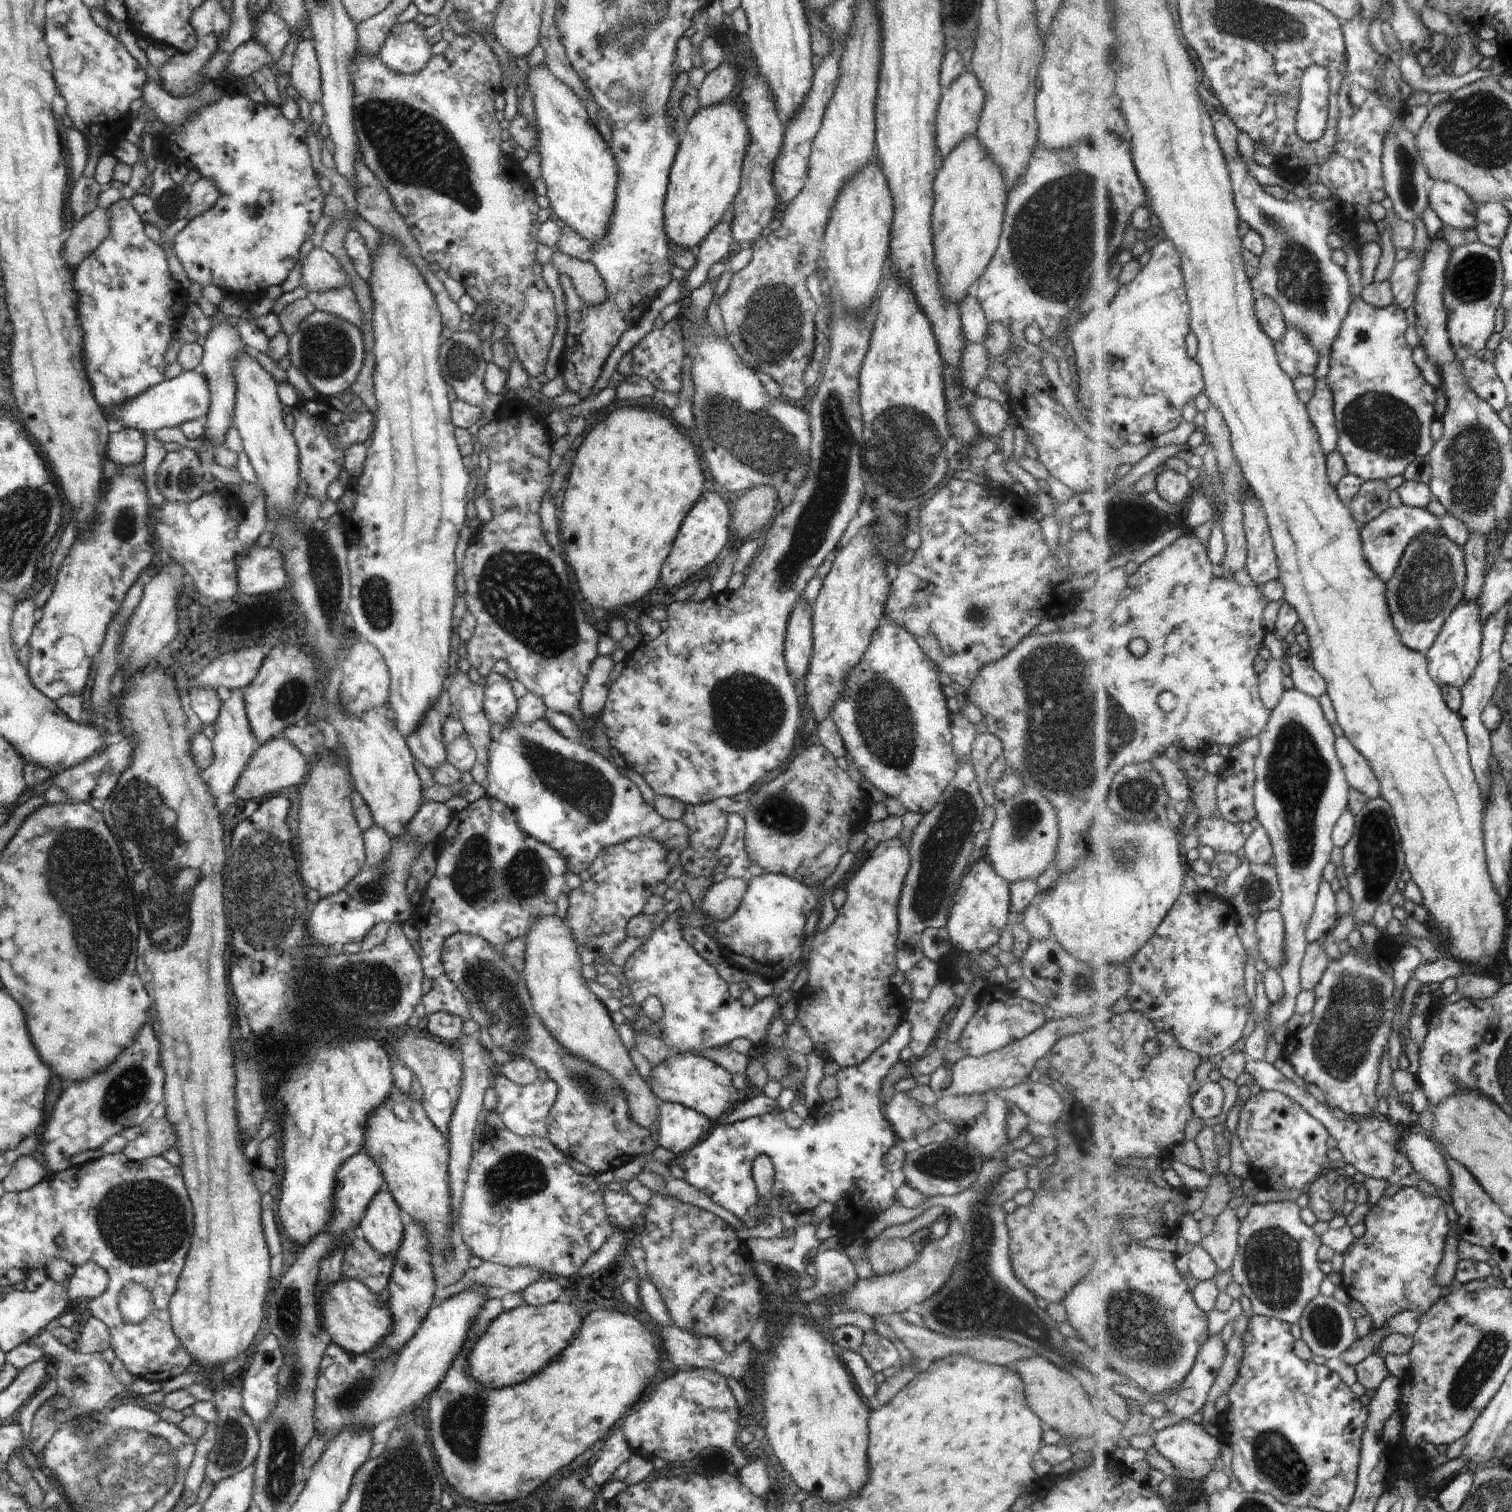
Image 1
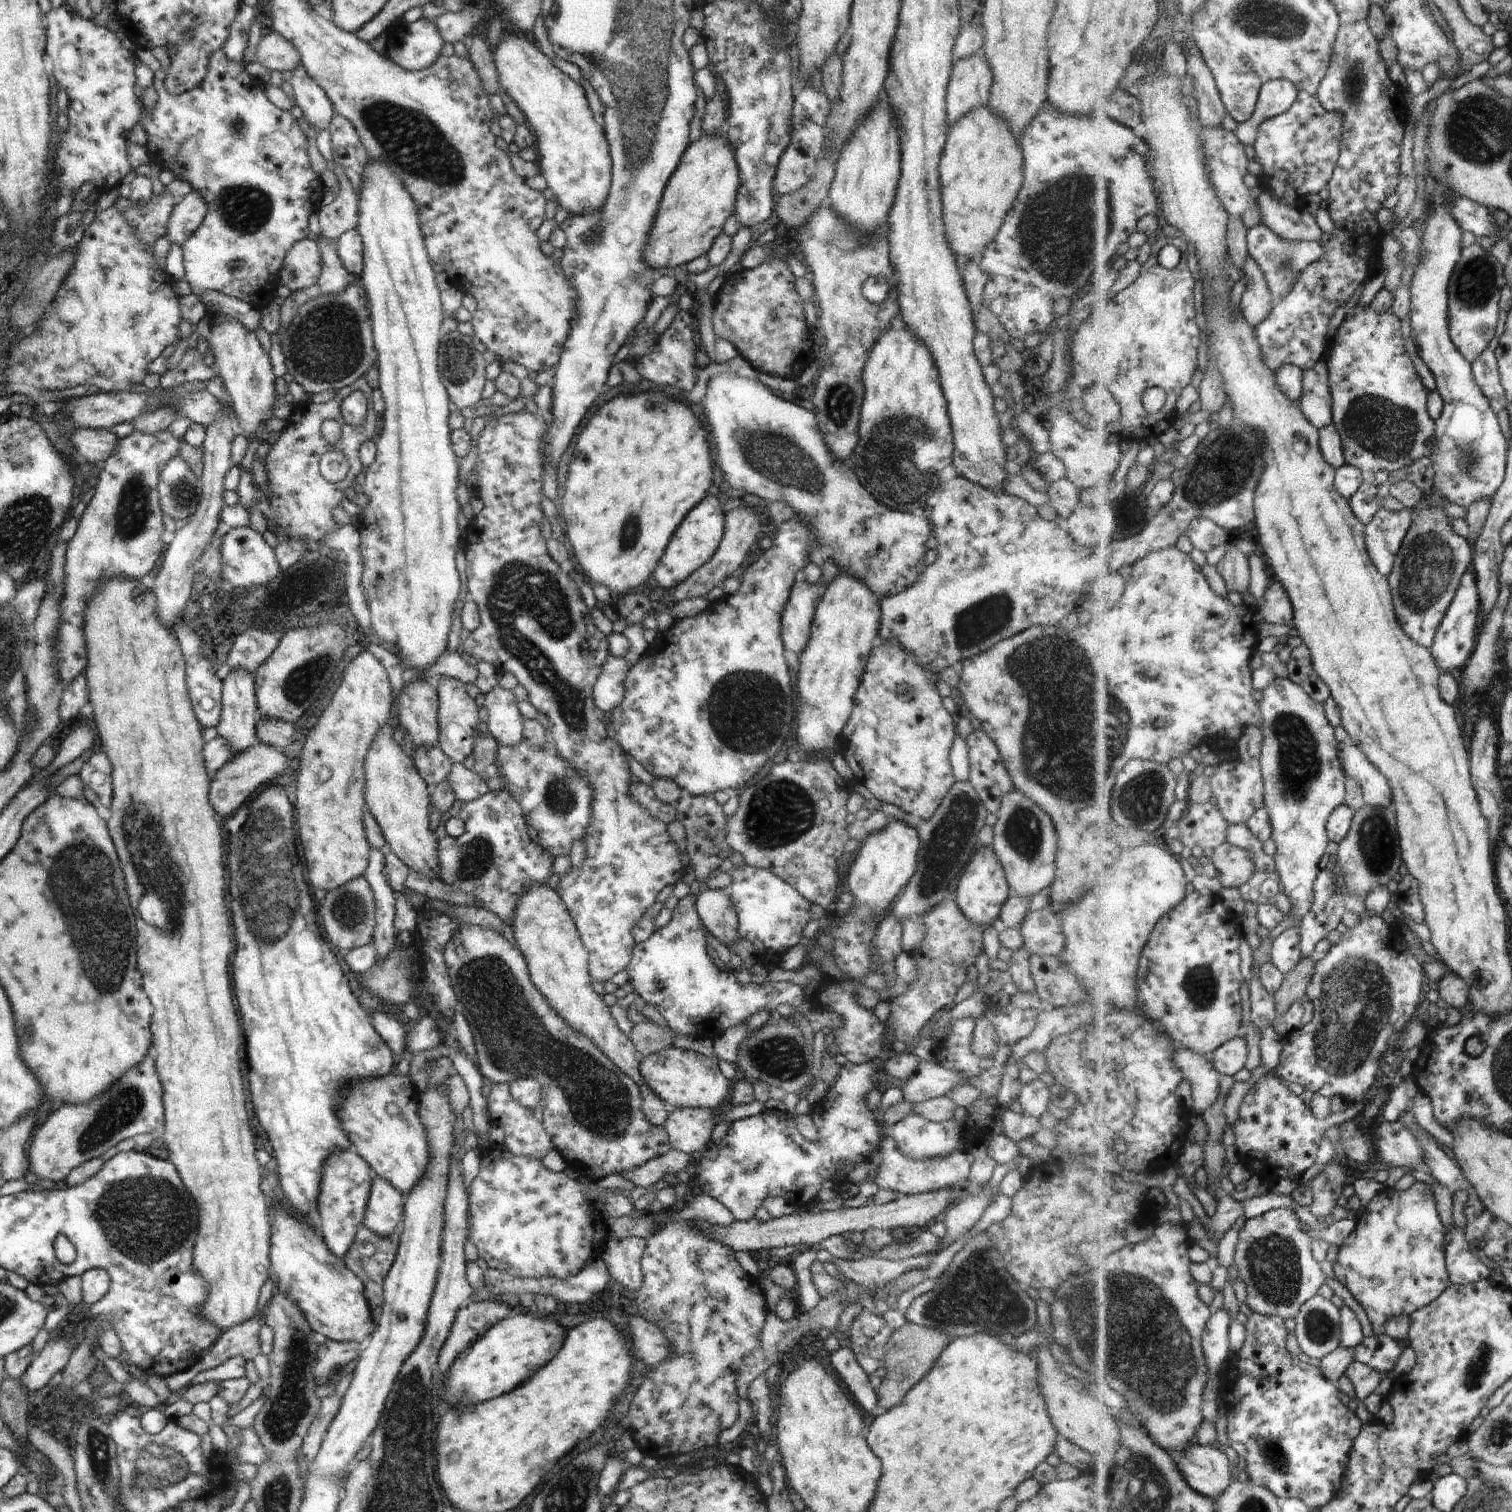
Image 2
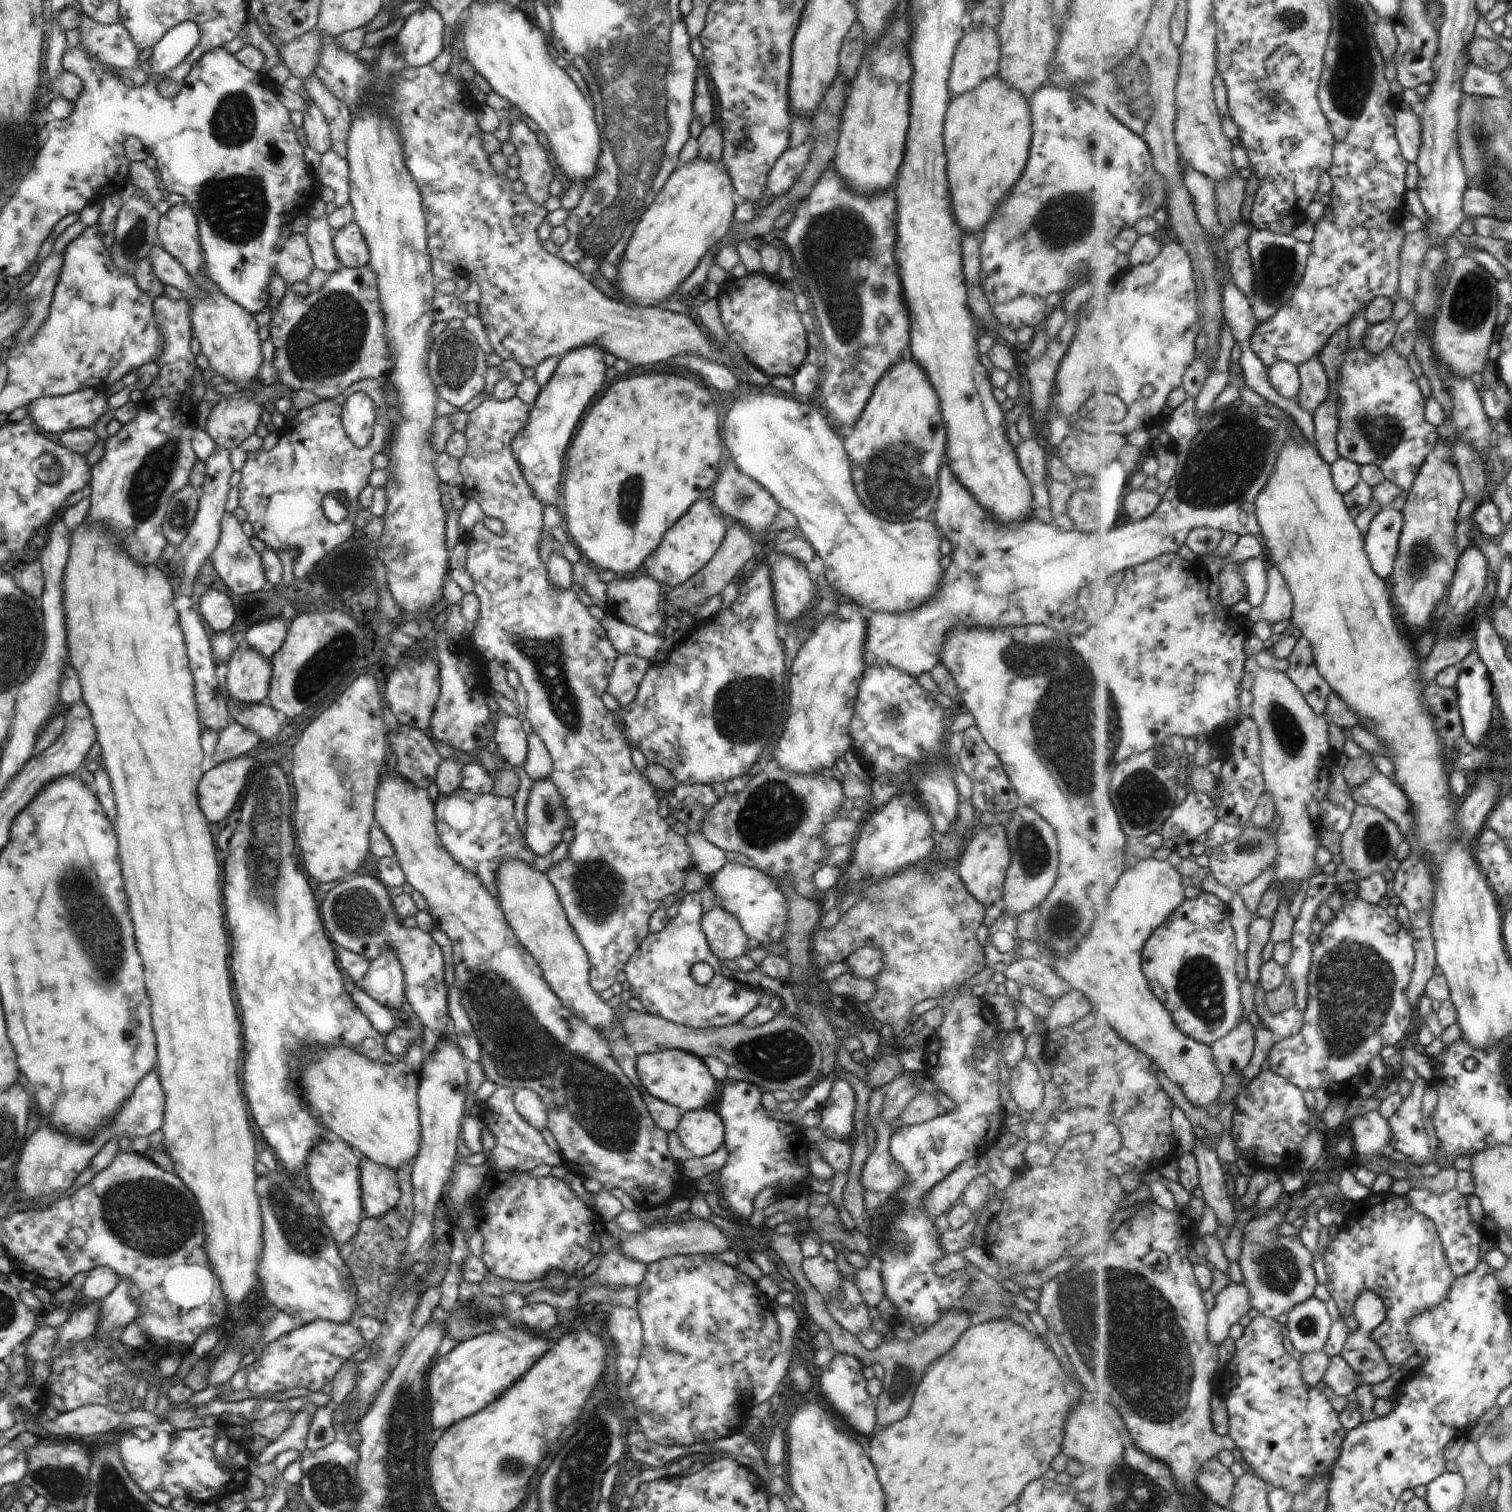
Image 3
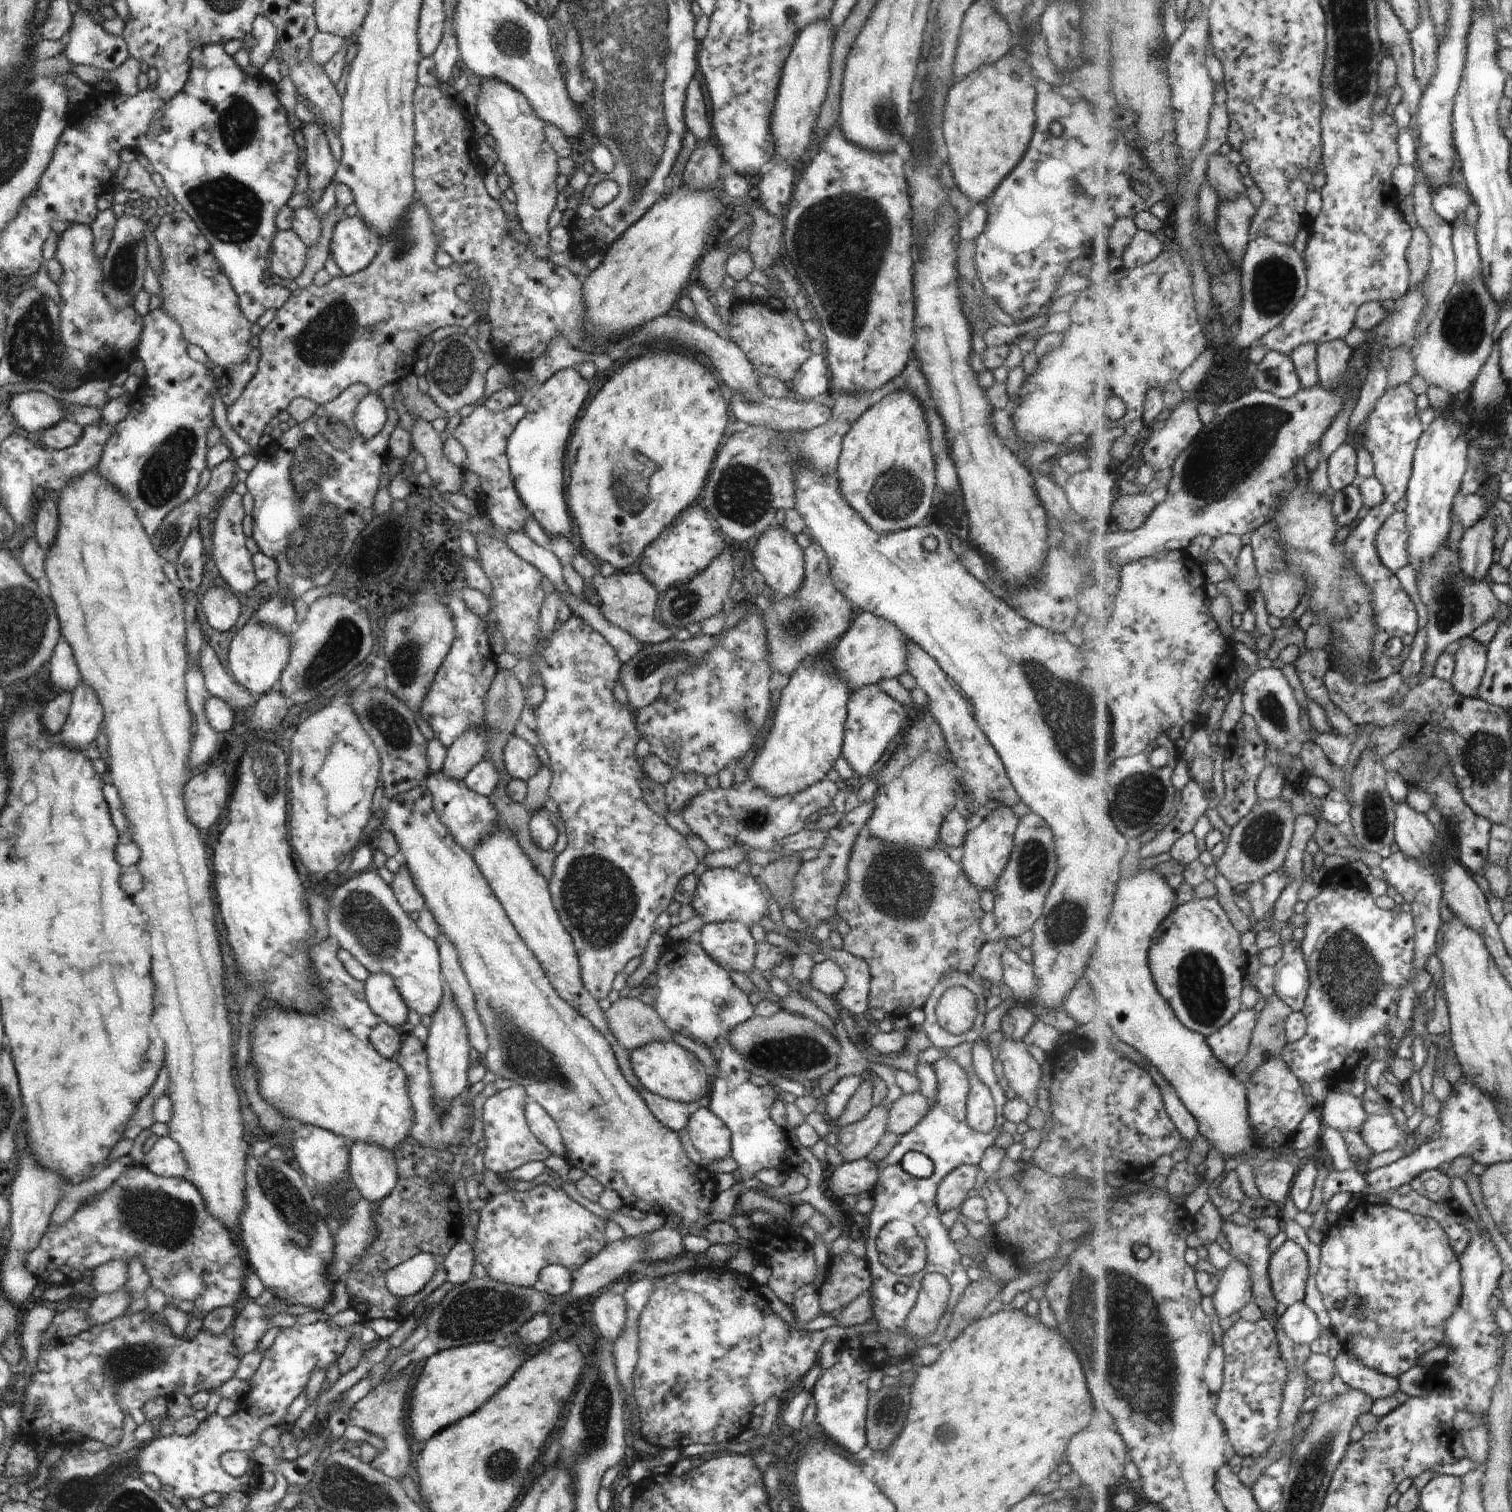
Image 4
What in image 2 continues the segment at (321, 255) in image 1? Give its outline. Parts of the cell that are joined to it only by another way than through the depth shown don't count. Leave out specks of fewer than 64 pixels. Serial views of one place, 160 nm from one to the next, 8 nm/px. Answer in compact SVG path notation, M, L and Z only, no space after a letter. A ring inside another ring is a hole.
M302 239L295 242L284 257L282 268L278 271L279 285L299 291L317 283L321 273L321 254L316 241Z

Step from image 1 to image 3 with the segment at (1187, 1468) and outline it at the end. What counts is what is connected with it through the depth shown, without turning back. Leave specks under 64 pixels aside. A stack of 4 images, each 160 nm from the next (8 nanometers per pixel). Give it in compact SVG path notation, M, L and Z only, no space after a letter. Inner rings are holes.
M1218 1457L1204 1464L1197 1472L1197 1490L1208 1499L1230 1508L1236 1496L1238 1479L1229 1467L1224 1466Z

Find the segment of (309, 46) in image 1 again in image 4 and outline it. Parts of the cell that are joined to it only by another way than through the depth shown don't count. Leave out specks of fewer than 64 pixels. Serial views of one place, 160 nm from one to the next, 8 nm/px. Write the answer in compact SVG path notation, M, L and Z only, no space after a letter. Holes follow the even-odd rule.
M322 123L304 124L301 127L304 136L304 146L306 150L306 170L310 177L308 184L307 207L312 207L320 200L323 191L331 184L334 174L337 172L338 163L331 154L328 138L322 130Z

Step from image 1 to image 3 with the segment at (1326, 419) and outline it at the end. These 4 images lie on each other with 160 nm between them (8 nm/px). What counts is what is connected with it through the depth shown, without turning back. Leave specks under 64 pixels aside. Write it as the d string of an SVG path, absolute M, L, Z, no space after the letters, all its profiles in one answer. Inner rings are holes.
M1320 356L1299 367L1303 383L1298 402L1310 413L1315 413L1330 397L1331 381Z

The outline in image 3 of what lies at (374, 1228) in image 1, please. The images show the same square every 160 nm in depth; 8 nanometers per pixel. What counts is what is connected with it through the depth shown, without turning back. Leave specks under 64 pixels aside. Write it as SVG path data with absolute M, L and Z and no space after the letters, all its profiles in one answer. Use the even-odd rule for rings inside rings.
M365 1157L360 1160L360 1186L365 1217L384 1216L390 1210L394 1211L400 1202L397 1172L378 1166Z

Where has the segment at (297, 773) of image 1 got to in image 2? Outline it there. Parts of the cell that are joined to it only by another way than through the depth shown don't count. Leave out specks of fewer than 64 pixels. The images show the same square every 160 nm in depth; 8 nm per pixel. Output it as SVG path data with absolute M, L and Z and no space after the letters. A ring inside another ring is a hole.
M257 743L239 752L232 760L213 772L209 782L208 798L209 803L220 816L220 819L235 812L234 810L238 806L242 806L258 786L262 786L262 784L276 778L278 774L282 774L284 768L286 768L286 760L288 758L282 754L282 750L264 743Z

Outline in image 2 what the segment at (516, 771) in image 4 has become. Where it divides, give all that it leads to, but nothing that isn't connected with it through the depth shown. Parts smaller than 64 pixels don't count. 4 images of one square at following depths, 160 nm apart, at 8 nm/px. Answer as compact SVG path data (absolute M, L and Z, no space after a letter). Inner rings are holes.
M496 685L484 694L484 704L488 710L485 731L492 735L499 745L516 746L523 738L524 717L518 710L518 703L512 690Z

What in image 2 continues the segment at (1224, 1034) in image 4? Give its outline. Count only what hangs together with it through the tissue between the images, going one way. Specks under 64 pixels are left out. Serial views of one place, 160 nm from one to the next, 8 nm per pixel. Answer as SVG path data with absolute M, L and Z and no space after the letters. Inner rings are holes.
M1238 1037L1229 1043L1223 1044L1212 1054L1212 1060L1222 1075L1238 1074L1242 1068L1246 1068L1250 1054L1250 1046L1246 1037Z

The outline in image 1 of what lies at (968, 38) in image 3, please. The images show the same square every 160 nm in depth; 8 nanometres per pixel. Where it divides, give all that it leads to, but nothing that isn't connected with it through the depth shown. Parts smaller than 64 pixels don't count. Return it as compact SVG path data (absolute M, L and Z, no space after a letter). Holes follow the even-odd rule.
M970 70L961 73L956 80L942 93L937 110L936 146L943 158L950 154L955 144L967 136L977 132L979 118L983 109L985 92L982 90L977 76Z

